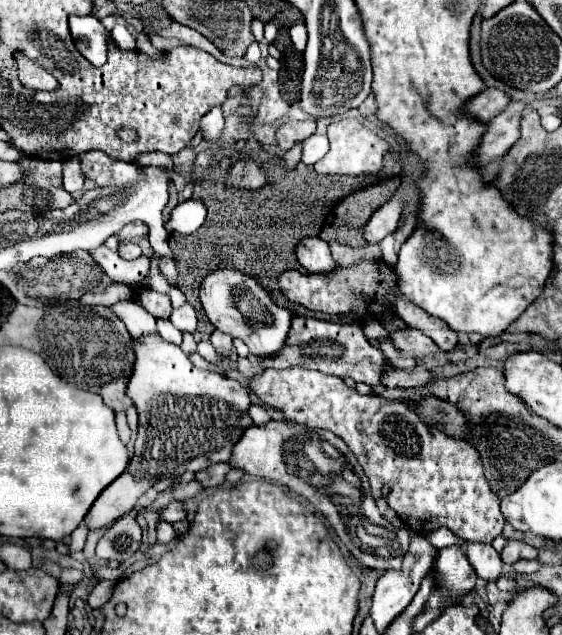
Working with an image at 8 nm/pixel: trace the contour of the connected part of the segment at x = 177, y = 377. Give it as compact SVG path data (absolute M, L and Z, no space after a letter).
M161 336L133 340L133 350L137 362L127 394L133 398L139 412L135 454L125 474L97 498L85 516L83 524L91 532L111 526L117 518L133 510L139 496L155 486L155 482L177 478L187 470L199 472L211 464L229 462L237 440L247 428L255 426L247 414L251 406L249 390L237 380L199 370L179 346L165 342Z

